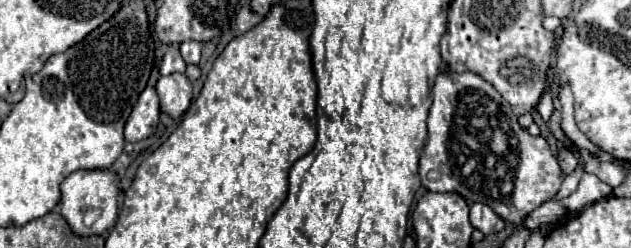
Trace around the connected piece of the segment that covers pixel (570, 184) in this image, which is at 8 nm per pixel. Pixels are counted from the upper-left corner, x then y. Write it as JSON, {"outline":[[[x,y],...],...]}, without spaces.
{"outline":[[[579,160],[576,170],[574,170],[572,174],[569,174],[564,178],[561,184],[561,188],[557,192],[555,198],[561,200],[565,197],[568,197],[570,194],[572,194],[578,187],[580,178],[582,177],[583,173],[584,173],[584,165],[582,161]]]}

